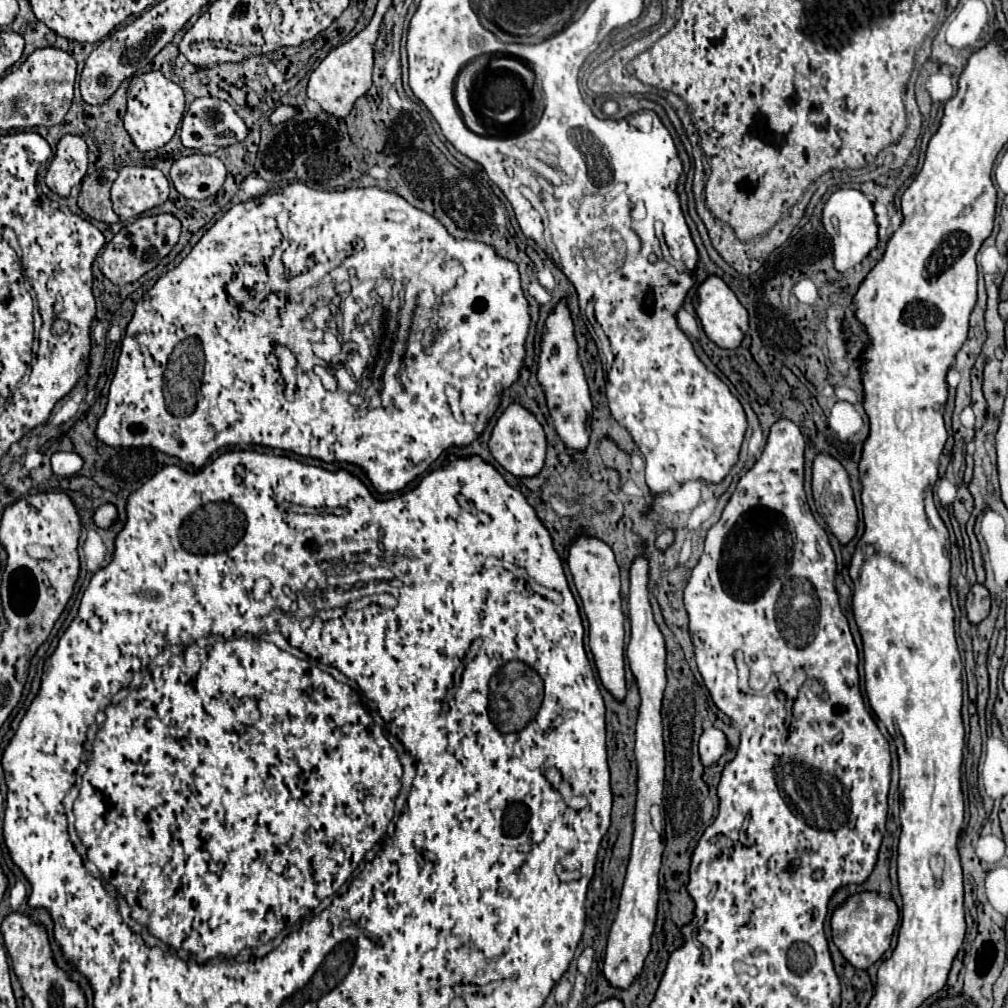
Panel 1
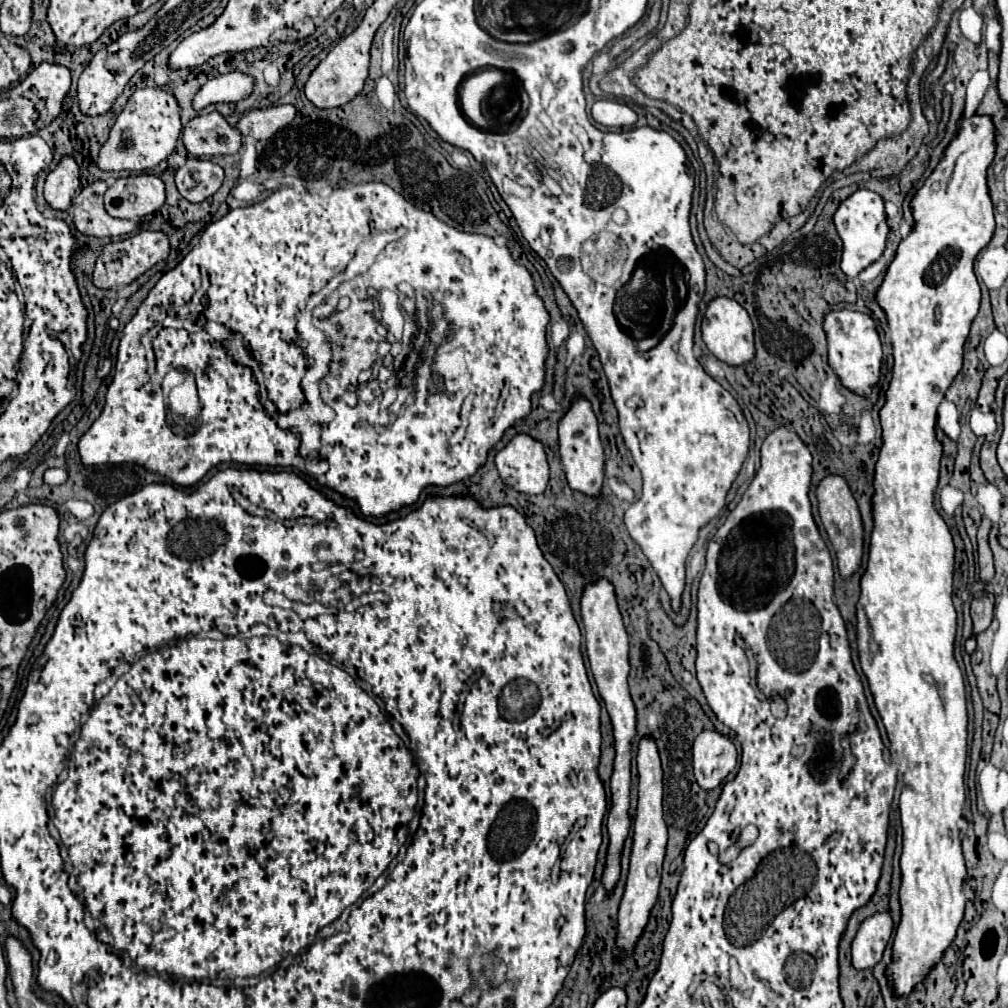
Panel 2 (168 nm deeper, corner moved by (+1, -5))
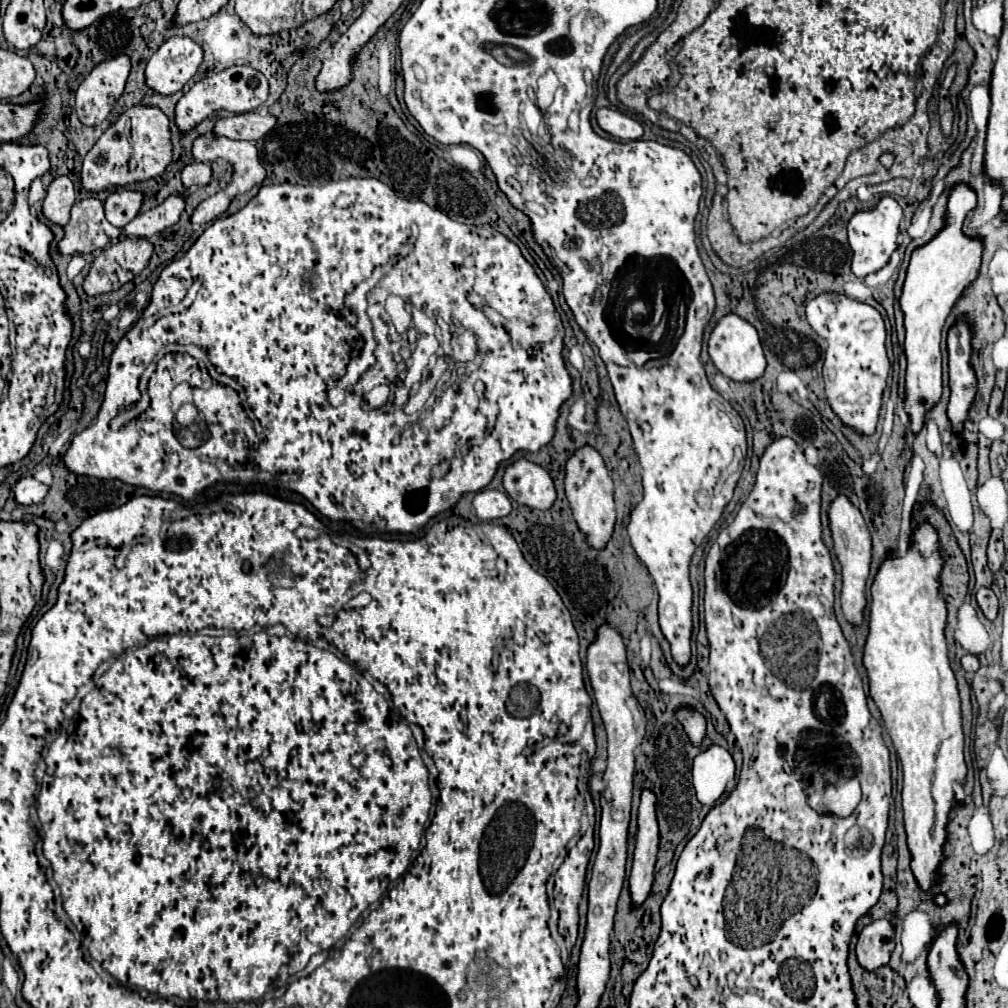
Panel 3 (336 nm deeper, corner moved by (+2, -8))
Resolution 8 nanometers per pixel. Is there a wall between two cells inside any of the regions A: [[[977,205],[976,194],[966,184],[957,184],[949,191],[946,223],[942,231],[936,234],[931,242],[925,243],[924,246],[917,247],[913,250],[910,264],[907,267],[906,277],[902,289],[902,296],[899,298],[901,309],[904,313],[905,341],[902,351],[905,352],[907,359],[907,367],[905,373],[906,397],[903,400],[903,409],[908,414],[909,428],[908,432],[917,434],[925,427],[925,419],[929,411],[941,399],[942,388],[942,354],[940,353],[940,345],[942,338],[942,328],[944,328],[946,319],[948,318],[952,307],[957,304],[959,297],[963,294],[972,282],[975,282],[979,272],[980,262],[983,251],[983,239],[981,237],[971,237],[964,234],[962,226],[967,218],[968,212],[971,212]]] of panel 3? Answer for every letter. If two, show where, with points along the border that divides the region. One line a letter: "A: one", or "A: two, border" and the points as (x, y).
A: one

